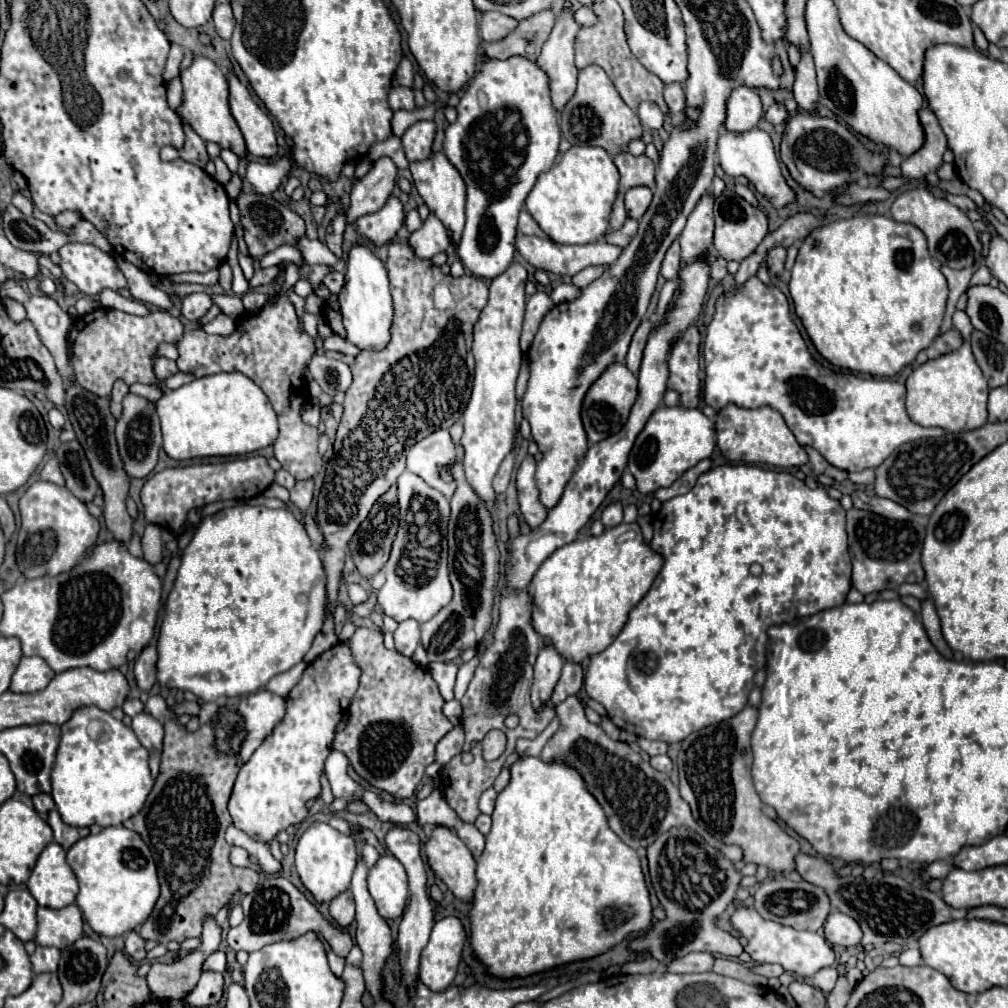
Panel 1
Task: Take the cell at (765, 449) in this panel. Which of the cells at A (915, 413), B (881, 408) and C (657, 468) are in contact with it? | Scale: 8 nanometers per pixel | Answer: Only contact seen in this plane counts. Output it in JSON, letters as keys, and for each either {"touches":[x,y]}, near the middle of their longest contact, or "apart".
{"A":"apart","B":{"touches":[770,407]},"C":{"touches":[715,434]}}

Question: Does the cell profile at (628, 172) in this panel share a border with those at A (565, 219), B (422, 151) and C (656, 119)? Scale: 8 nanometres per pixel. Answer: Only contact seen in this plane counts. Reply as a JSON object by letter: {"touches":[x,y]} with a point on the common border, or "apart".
{"A":{"touches":[618,172]},"B":"apart","C":"apart"}

